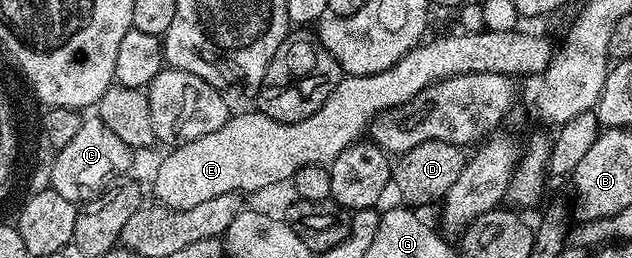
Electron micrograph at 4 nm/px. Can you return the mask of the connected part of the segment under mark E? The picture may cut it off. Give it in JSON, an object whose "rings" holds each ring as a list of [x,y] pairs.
{"rings":[[[486,29],[479,31],[470,31],[468,33],[456,33],[457,35],[447,35],[439,39],[430,38],[428,41],[422,42],[416,47],[412,47],[406,55],[402,57],[395,65],[391,65],[383,73],[375,73],[374,75],[345,75],[341,83],[331,93],[331,97],[327,97],[327,101],[323,101],[323,105],[319,109],[315,109],[315,113],[311,113],[311,117],[307,117],[298,123],[280,123],[271,117],[267,117],[261,110],[252,109],[253,111],[245,111],[242,115],[237,113],[230,114],[229,119],[223,125],[223,129],[215,129],[215,133],[207,133],[207,137],[199,137],[195,141],[191,141],[182,147],[172,148],[168,152],[169,156],[162,161],[157,167],[157,172],[153,175],[153,195],[158,204],[162,208],[170,211],[182,211],[183,209],[191,209],[195,205],[199,205],[199,201],[211,201],[211,197],[223,197],[225,193],[246,193],[245,191],[261,191],[264,187],[273,187],[276,183],[292,180],[293,174],[300,167],[319,167],[328,165],[335,161],[335,157],[339,157],[339,153],[343,153],[343,149],[347,149],[352,143],[358,142],[362,138],[361,135],[370,130],[371,124],[377,116],[382,115],[385,111],[392,111],[395,107],[402,107],[404,103],[409,103],[417,94],[425,88],[430,87],[433,83],[439,83],[442,79],[450,79],[456,75],[478,75],[479,73],[499,73],[500,75],[512,75],[520,77],[520,75],[540,76],[549,64],[553,62],[555,47],[552,47],[547,40],[541,35],[533,35],[534,33],[522,33],[520,30],[507,32],[493,32]]]}

